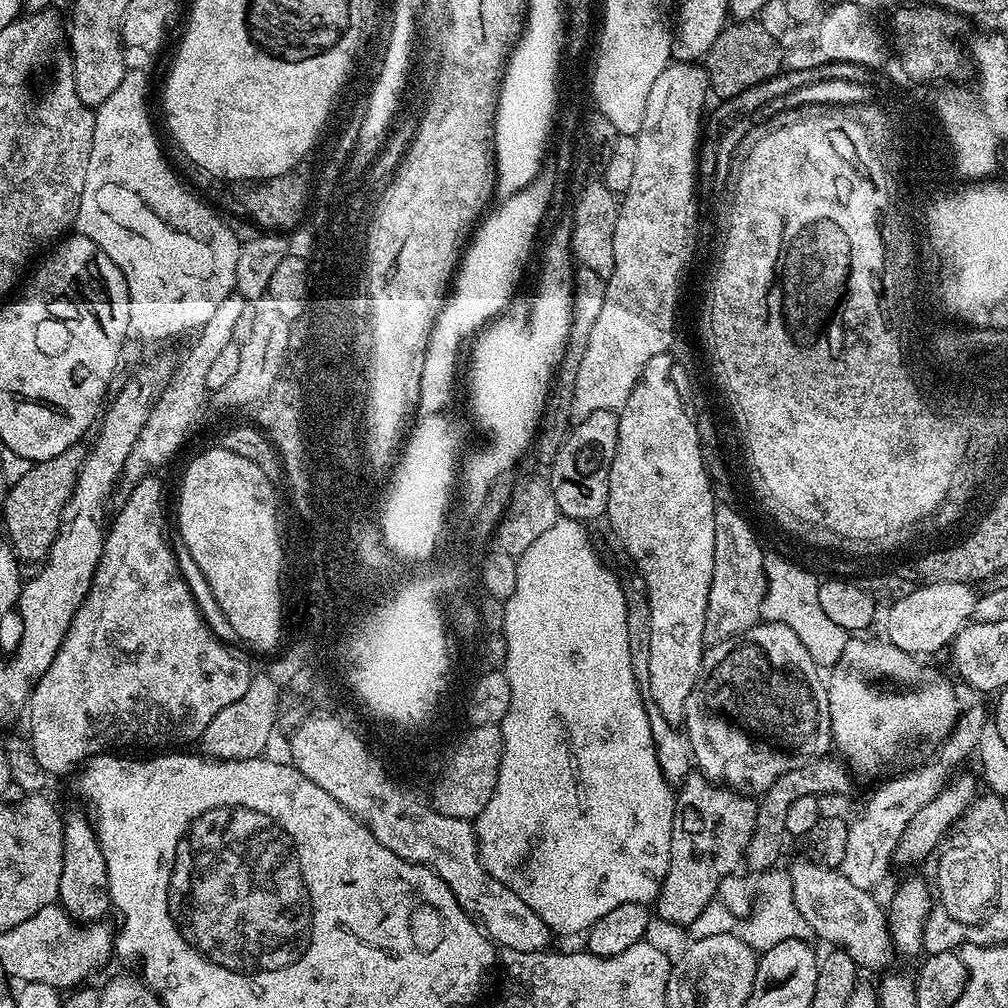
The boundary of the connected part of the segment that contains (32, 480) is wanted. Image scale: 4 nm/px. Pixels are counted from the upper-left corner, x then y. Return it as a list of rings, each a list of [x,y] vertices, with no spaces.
[[[83,443],[76,444],[70,450],[58,454],[58,458],[50,458],[41,464],[32,464],[22,478],[11,484],[5,498],[5,506],[2,509],[4,515],[3,535],[7,537],[8,544],[12,547],[14,555],[20,562],[26,560],[43,561],[48,551],[52,548],[56,536],[60,532],[60,521],[64,518],[64,507],[72,497],[74,486],[80,477],[80,468],[84,464],[86,448]]]

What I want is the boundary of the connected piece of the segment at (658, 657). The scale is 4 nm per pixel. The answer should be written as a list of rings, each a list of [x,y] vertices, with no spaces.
[[[650,358],[644,375],[634,386],[630,398],[618,410],[620,421],[618,422],[618,446],[614,454],[614,466],[610,466],[610,498],[608,499],[608,511],[606,520],[612,523],[612,532],[620,539],[622,547],[628,551],[630,559],[636,563],[640,571],[643,587],[646,589],[648,605],[650,606],[650,682],[646,685],[650,698],[660,710],[666,722],[674,726],[683,725],[686,702],[694,690],[694,686],[700,677],[700,667],[704,661],[706,651],[706,637],[704,627],[706,626],[706,608],[708,606],[708,595],[710,594],[710,582],[714,578],[714,514],[718,507],[716,493],[712,489],[712,480],[708,476],[707,466],[704,463],[703,450],[700,448],[699,430],[693,413],[684,409],[684,400],[680,397],[678,389],[672,385],[670,377],[664,373],[665,361],[661,358]]]

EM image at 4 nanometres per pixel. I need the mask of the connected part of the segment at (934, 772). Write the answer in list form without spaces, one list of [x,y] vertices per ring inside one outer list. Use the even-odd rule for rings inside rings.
[[[972,706],[961,711],[959,719],[947,737],[939,743],[938,756],[902,776],[884,783],[867,802],[856,820],[852,820],[847,832],[846,853],[839,871],[858,889],[875,891],[892,866],[896,848],[912,817],[945,788],[950,774],[948,770],[962,763],[978,749],[984,724],[988,721],[988,710]]]

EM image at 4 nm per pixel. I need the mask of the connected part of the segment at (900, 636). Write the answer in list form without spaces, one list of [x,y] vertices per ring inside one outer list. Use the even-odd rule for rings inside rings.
[[[940,583],[919,588],[912,594],[904,596],[902,600],[893,602],[887,609],[887,612],[889,612],[886,618],[885,637],[890,644],[898,646],[900,650],[915,656],[932,654],[942,647],[945,649],[972,617],[973,608],[978,597],[977,593],[973,592],[974,590],[971,585],[962,583]]]

